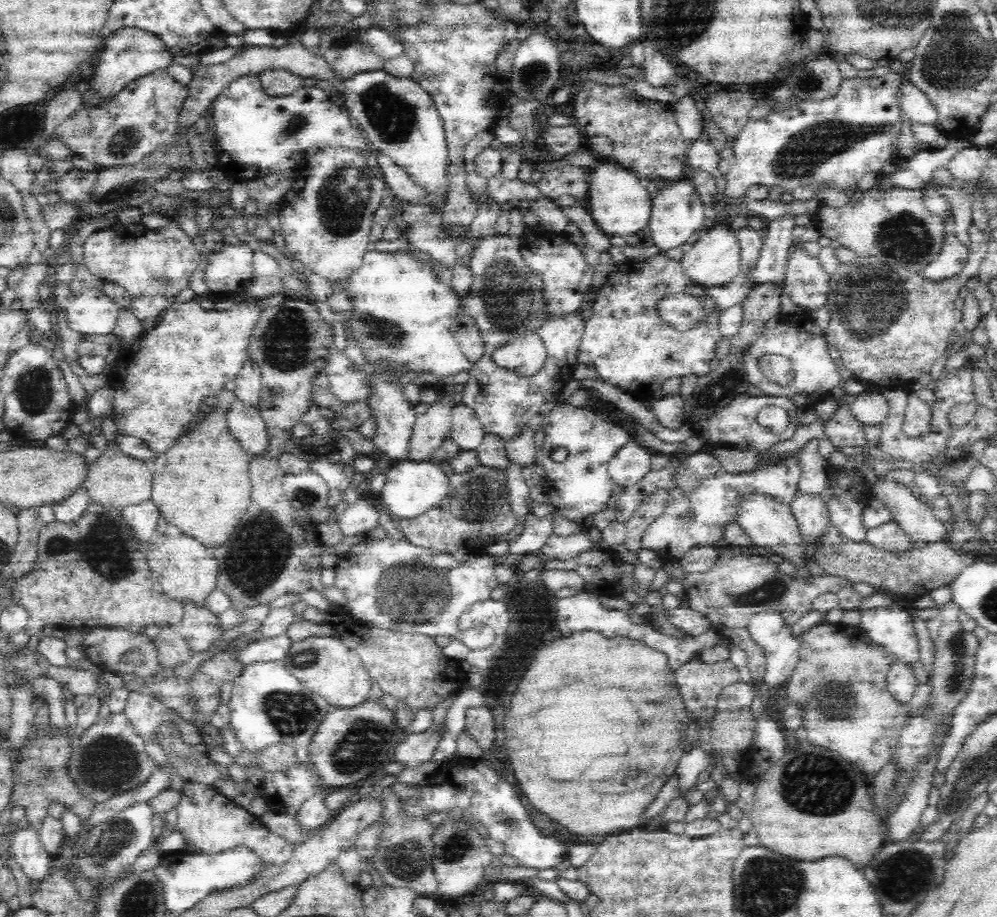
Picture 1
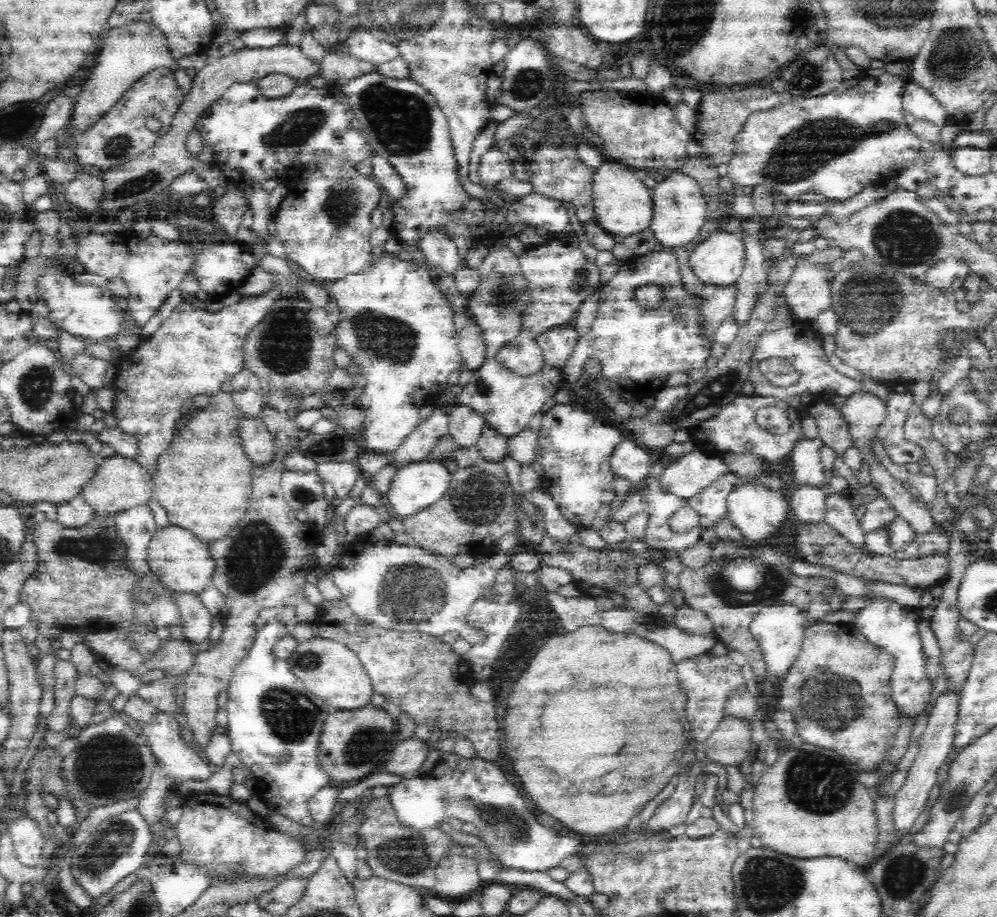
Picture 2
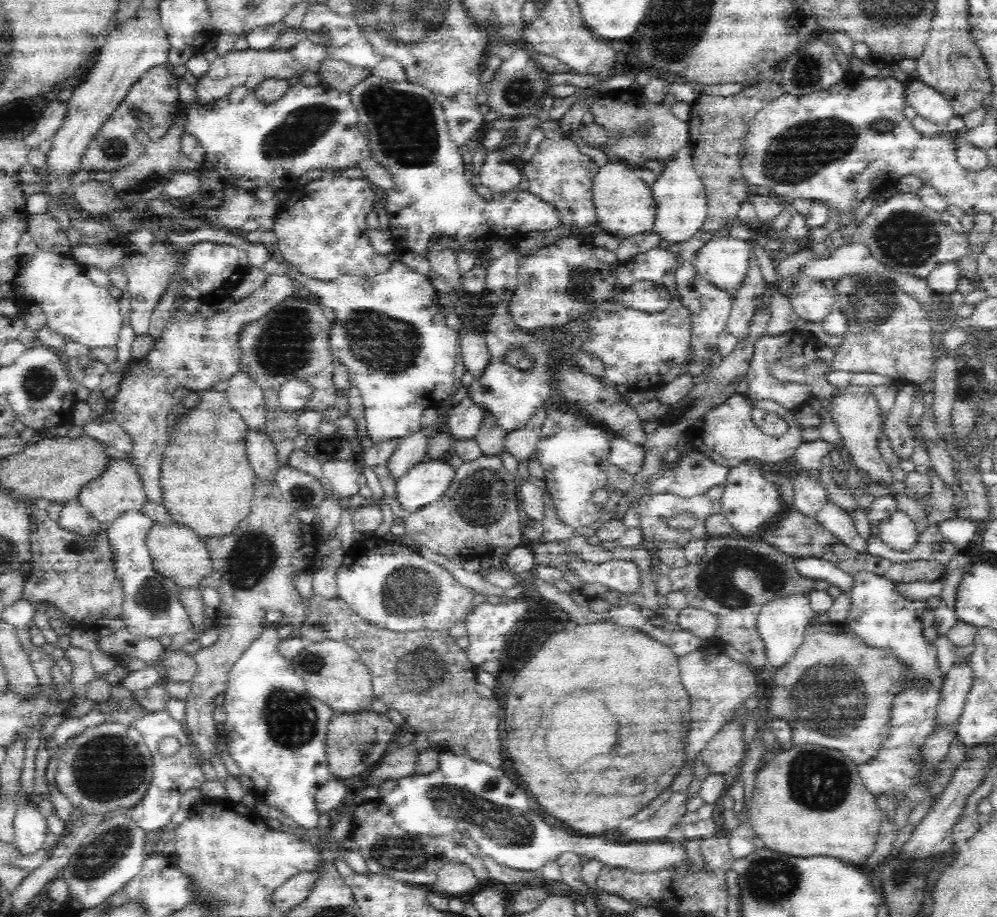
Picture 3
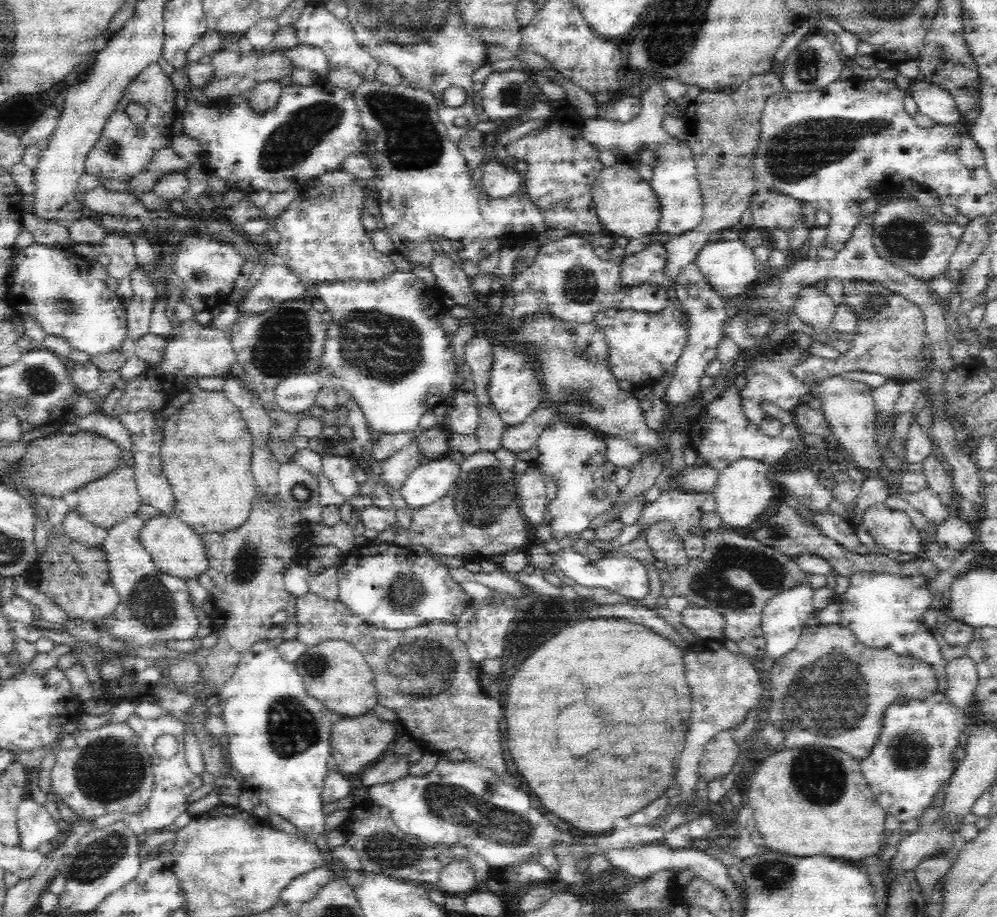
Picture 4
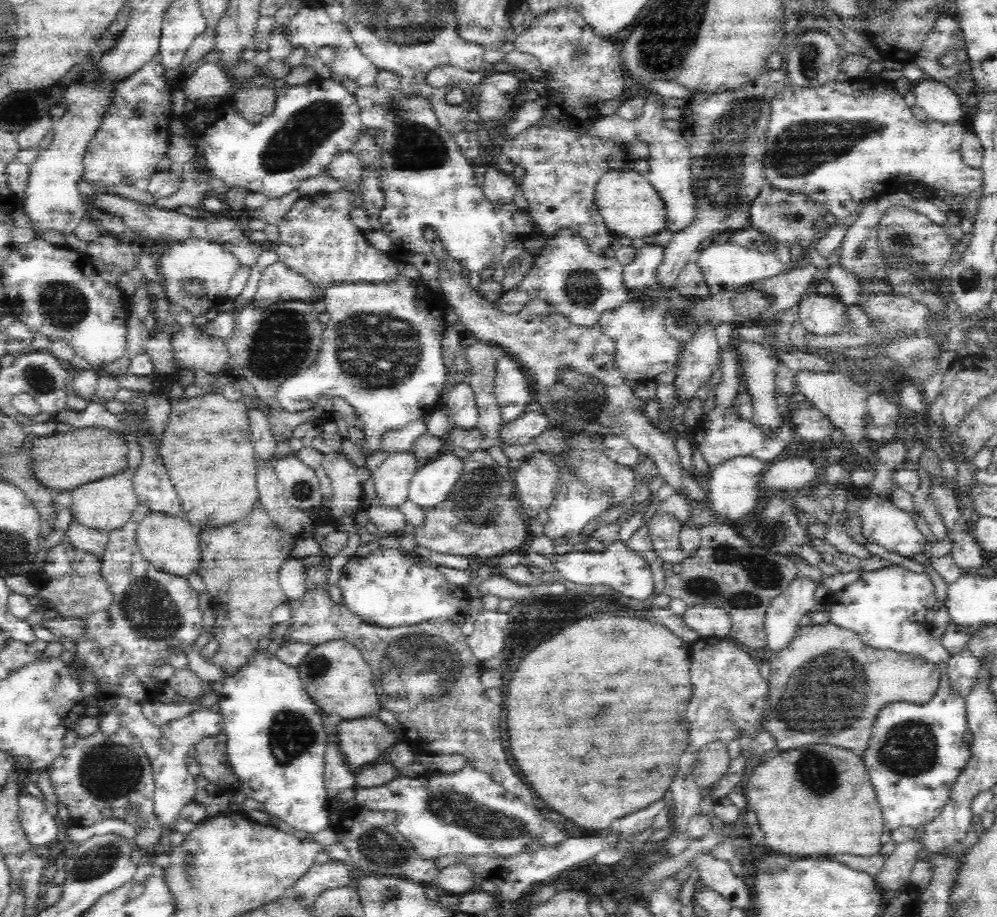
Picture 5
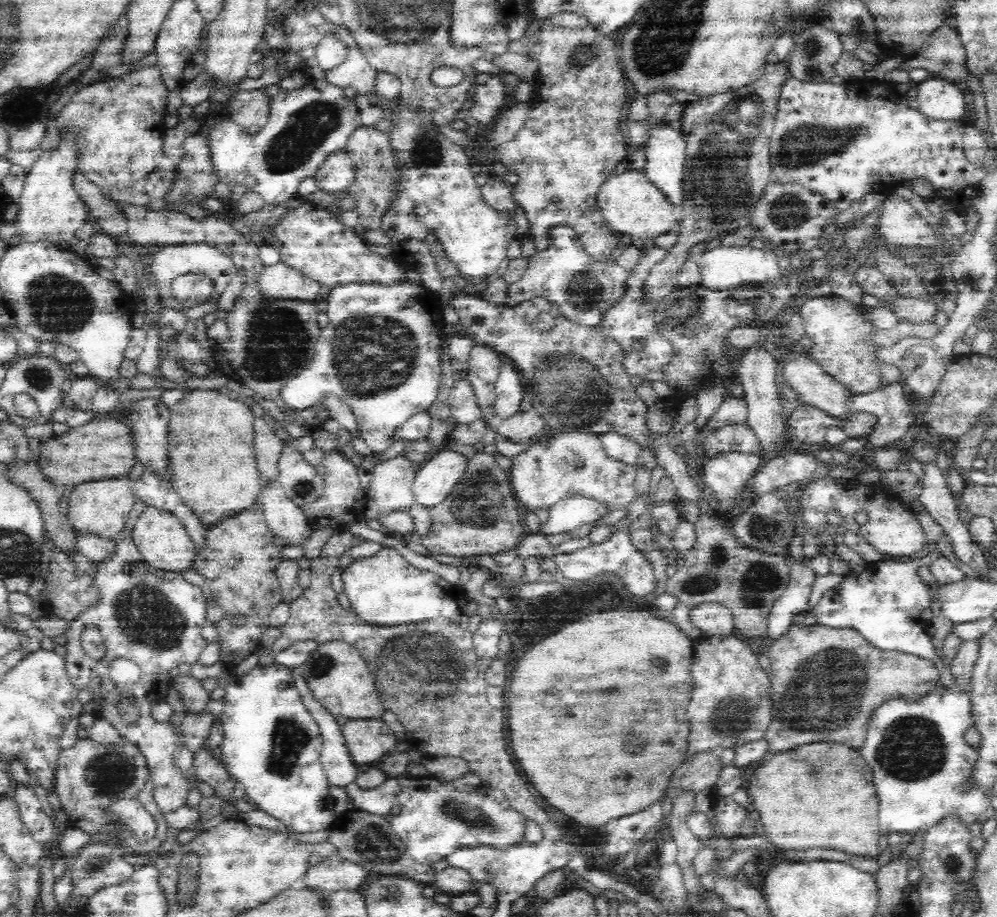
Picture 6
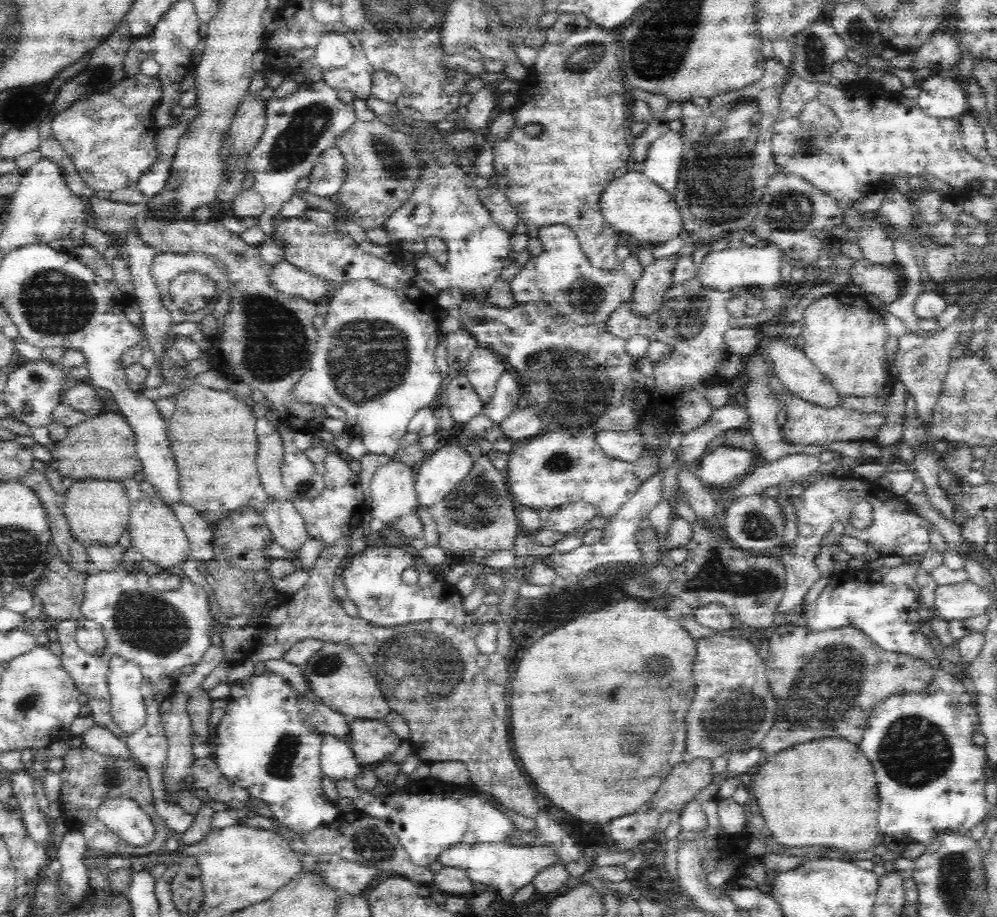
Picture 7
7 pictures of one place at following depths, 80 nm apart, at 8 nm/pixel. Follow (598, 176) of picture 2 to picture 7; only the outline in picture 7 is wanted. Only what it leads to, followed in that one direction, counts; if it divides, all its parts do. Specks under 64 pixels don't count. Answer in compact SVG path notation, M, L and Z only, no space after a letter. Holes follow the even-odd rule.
M628 171L621 178L610 182L599 203L605 221L615 231L636 236L645 244L661 244L680 237L684 232L683 218L673 194L670 196L670 193L660 188L642 172Z

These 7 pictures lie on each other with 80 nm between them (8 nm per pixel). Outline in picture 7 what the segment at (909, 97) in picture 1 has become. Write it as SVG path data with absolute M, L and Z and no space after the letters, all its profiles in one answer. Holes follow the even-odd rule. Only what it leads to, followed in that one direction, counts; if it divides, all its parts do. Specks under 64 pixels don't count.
M931 74L925 78L921 85L919 97L916 99L916 106L920 107L927 115L934 118L952 118L957 119L962 114L970 110L967 101L965 87L961 79L953 76L943 76L940 74Z

